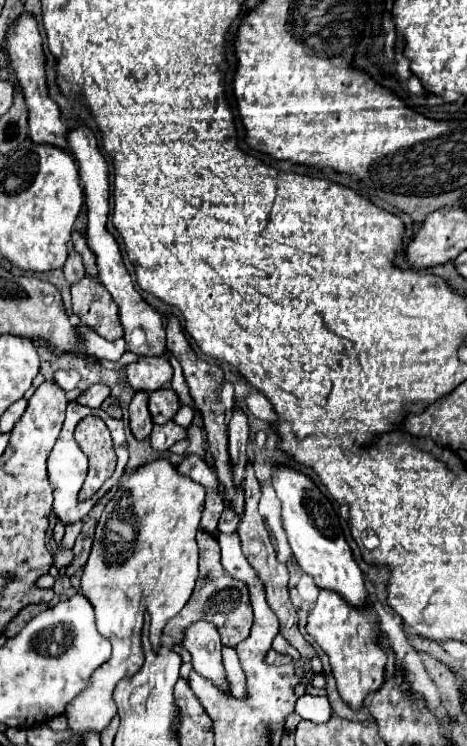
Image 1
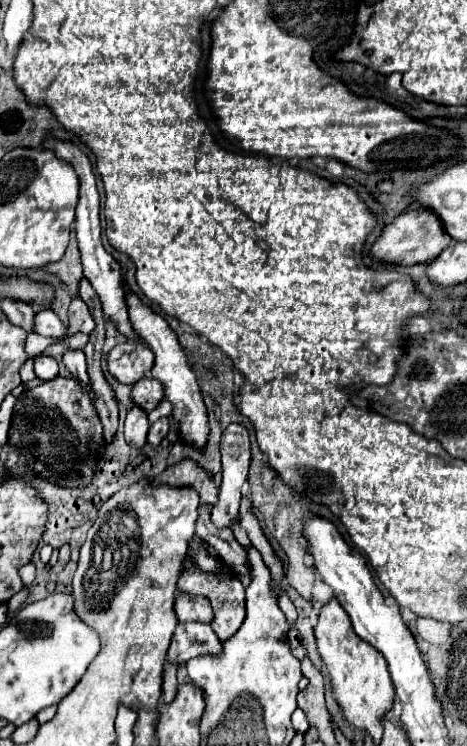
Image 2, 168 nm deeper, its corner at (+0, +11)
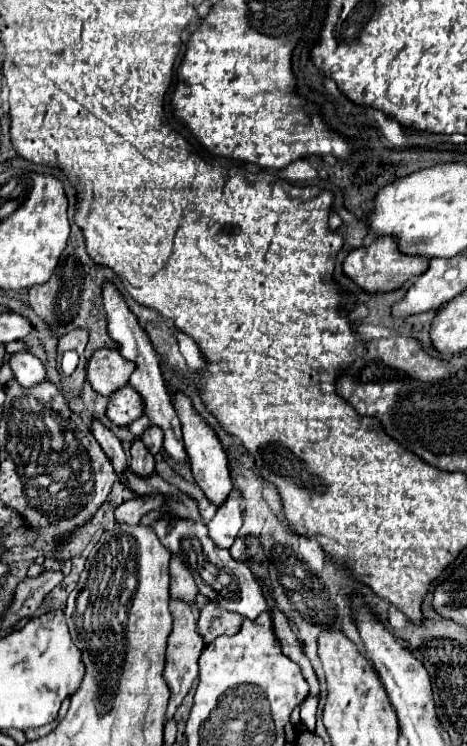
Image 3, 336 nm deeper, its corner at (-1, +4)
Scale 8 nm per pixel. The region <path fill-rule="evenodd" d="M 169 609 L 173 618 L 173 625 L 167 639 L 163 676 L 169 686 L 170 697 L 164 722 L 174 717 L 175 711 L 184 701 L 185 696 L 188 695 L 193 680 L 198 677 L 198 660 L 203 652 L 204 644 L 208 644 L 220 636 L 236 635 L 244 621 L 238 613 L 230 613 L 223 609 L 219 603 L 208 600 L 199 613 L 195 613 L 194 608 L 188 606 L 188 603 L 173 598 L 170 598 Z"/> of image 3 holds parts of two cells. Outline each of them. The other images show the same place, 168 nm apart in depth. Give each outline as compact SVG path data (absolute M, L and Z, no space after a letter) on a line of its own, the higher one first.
M170 598L169 609L173 618L173 625L167 639L163 676L169 686L170 697L164 722L174 717L175 711L184 701L185 696L188 695L193 680L198 677L198 660L204 649L204 639L198 633L198 613L194 612L194 608L188 606L186 602Z
M207 600L207 604L198 613L198 633L208 644L220 636L233 636L239 633L243 618L238 613L230 613L219 603Z

